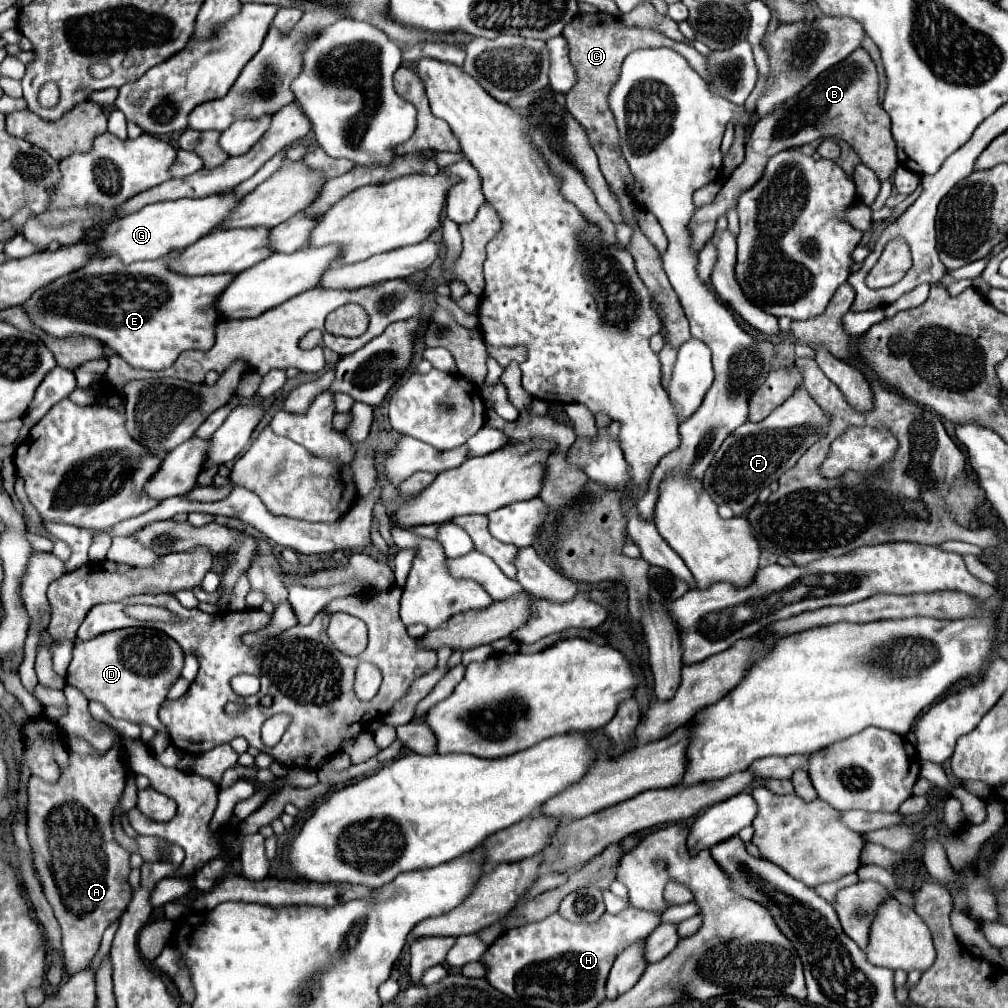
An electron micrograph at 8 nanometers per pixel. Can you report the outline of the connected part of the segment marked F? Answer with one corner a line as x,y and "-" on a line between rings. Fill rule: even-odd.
798,388
782,406
762,422
746,422
724,440
704,476
704,490
716,504
728,504
734,516
744,516
762,488
778,480
820,438
826,436
830,416
816,404
806,388

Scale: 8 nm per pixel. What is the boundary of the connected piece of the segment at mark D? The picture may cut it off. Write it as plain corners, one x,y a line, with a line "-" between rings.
120,628
92,640
74,640
66,684
80,690
88,700
100,702
114,718
146,724
156,732
168,734
168,728
158,718
158,708
166,700
170,686
180,678
182,668
184,652
164,632
154,628

